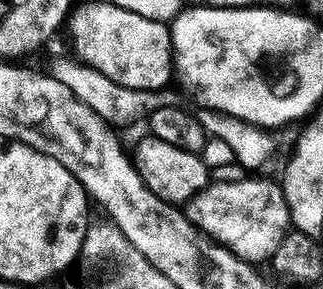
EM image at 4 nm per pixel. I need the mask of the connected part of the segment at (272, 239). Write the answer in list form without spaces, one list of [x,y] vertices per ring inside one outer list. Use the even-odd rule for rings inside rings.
[[[214,179],[202,192],[195,194],[188,204],[184,205],[183,211],[189,221],[197,225],[210,240],[215,240],[225,248],[230,248],[239,259],[248,260],[254,266],[260,265],[260,260],[272,261],[286,232],[291,228],[284,187],[280,183],[272,184],[269,180]]]

